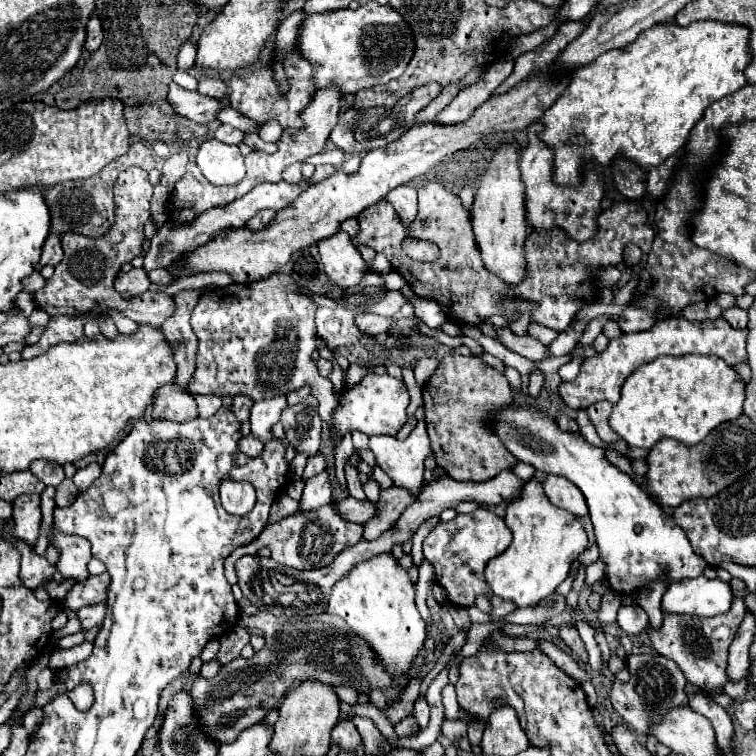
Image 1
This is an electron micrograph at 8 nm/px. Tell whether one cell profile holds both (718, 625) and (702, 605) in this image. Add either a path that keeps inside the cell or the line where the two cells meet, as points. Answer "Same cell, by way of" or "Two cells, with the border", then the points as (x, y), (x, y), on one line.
Two cells, with the border (664, 613), (689, 615), (694, 617), (718, 616), (721, 614), (725, 614), (725, 612), (728, 612), (731, 609), (731, 604), (733, 603), (734, 598)

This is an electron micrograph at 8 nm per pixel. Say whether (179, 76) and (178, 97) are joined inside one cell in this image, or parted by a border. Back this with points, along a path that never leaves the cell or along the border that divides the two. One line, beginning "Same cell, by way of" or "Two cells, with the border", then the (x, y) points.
Two cells, with the border (173, 81), (176, 84), (178, 84), (178, 86), (181, 86), (186, 90), (190, 90), (190, 92), (197, 91)

